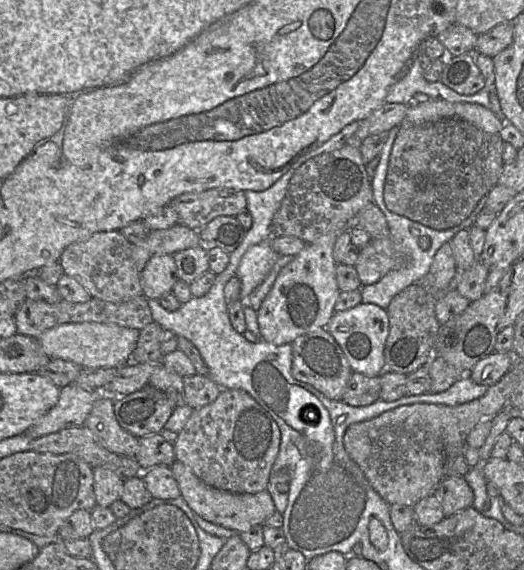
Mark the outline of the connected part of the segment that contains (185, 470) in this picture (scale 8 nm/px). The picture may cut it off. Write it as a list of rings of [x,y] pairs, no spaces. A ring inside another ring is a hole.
[[[175,460],[170,466],[178,483],[181,496],[189,507],[203,519],[218,524],[236,533],[262,525],[267,517],[276,512],[274,502],[267,489],[258,493],[233,493],[219,490],[205,484],[182,462]]]

